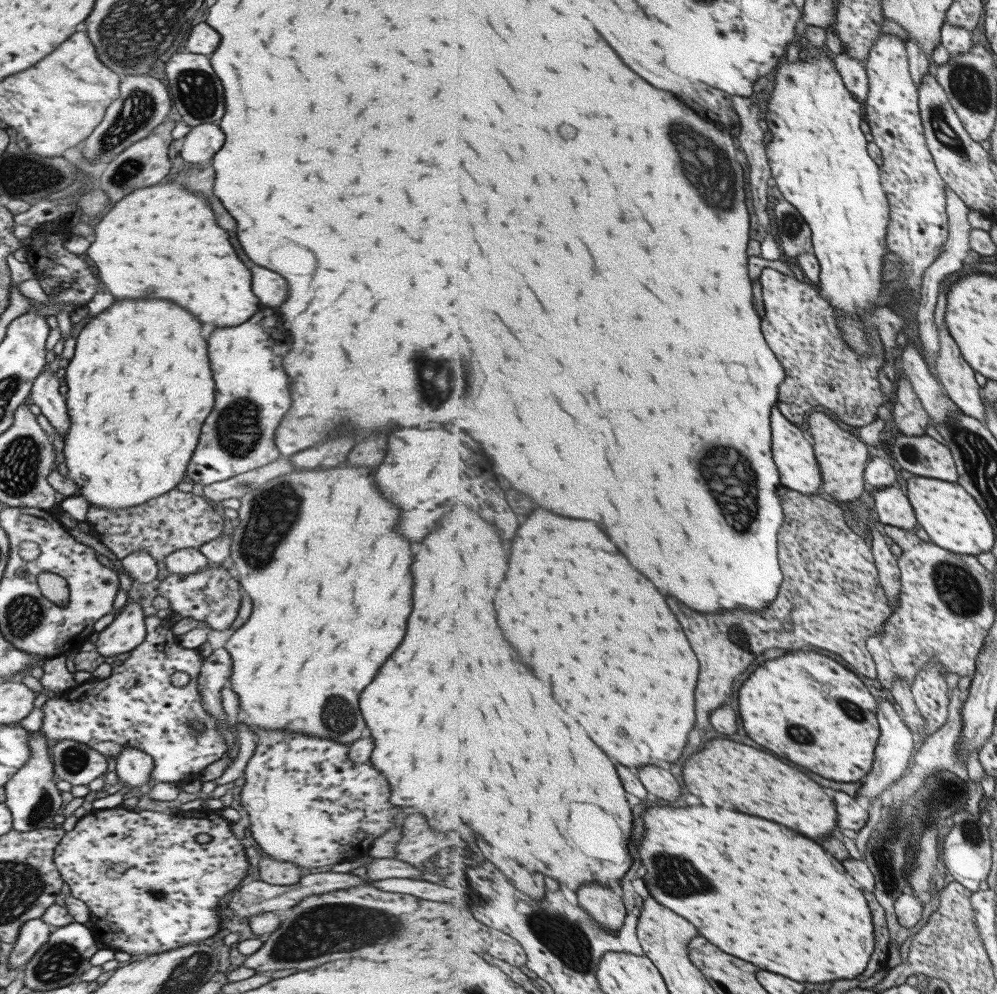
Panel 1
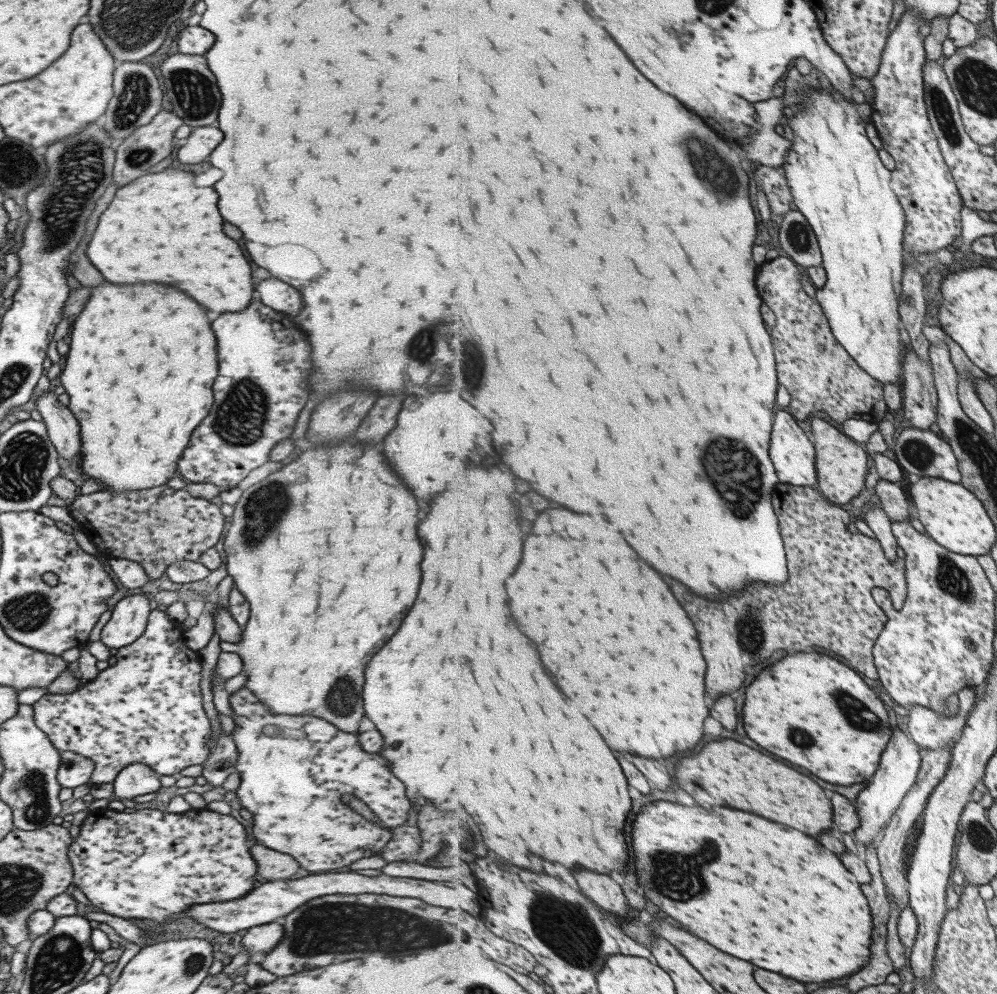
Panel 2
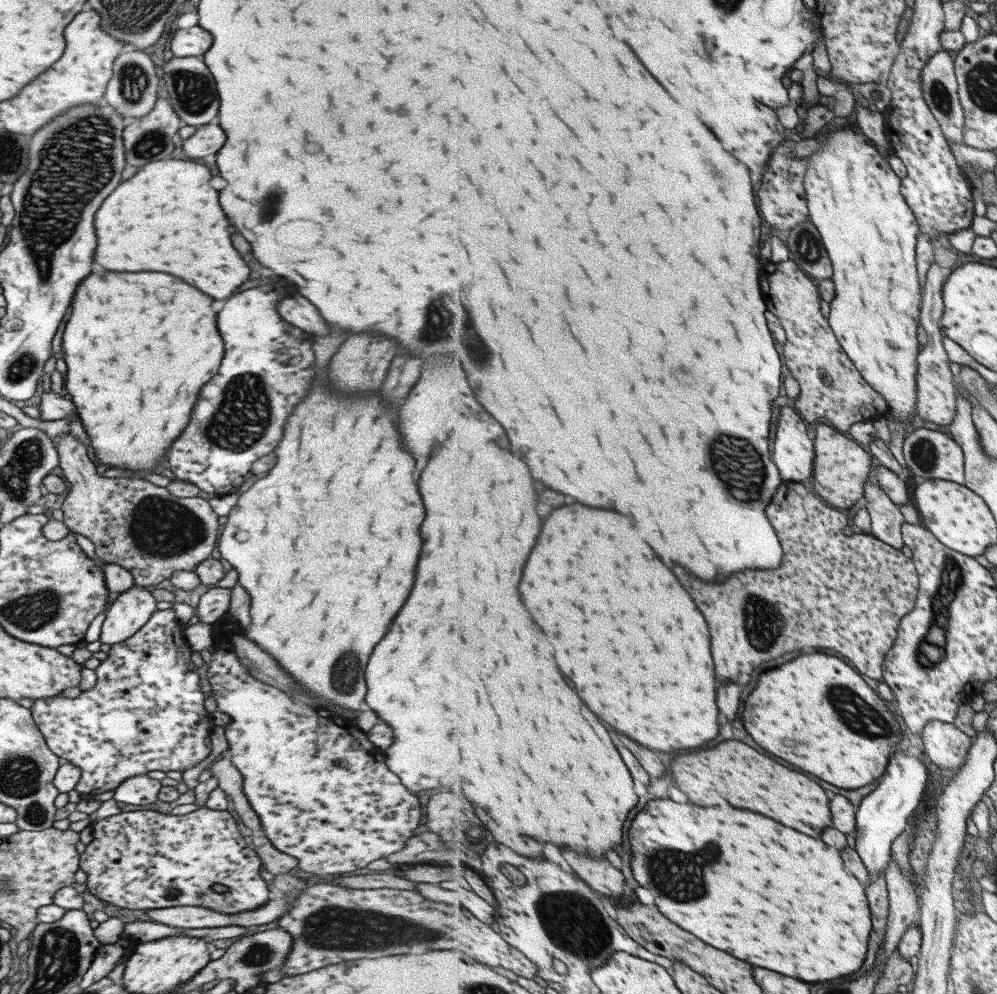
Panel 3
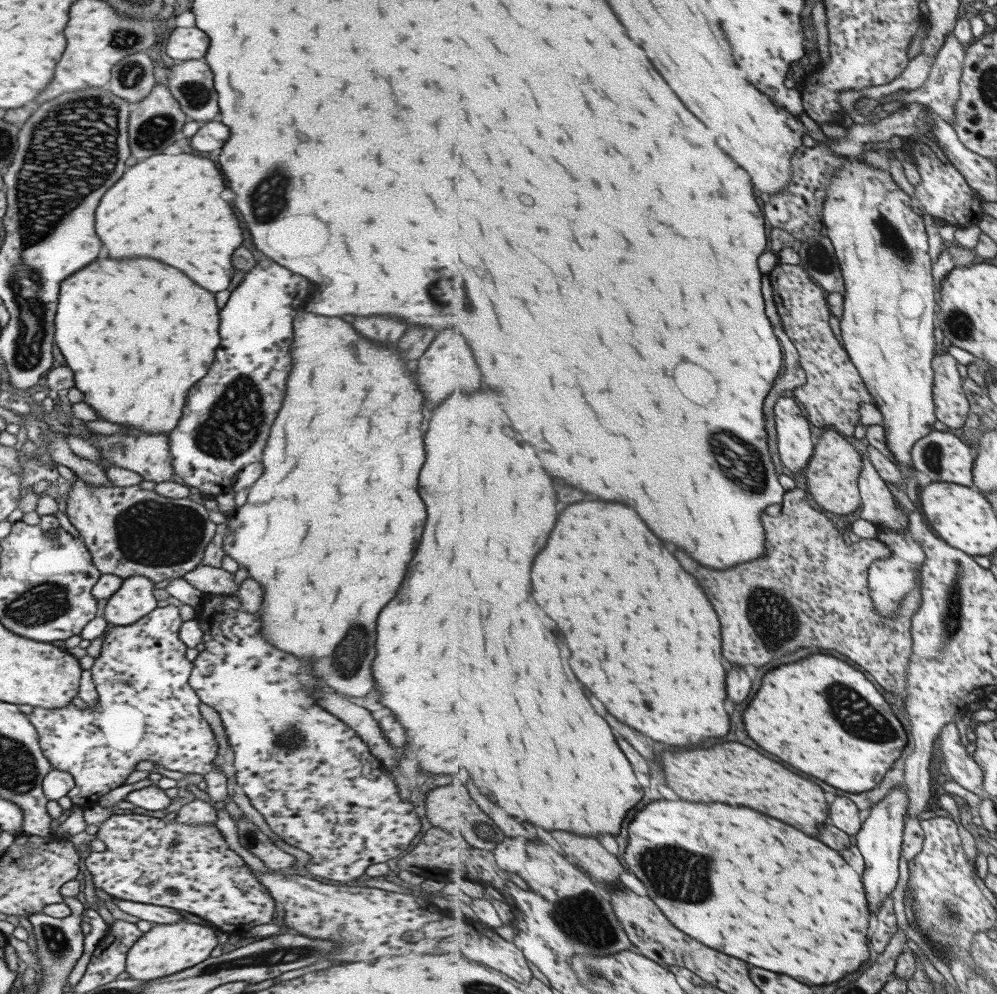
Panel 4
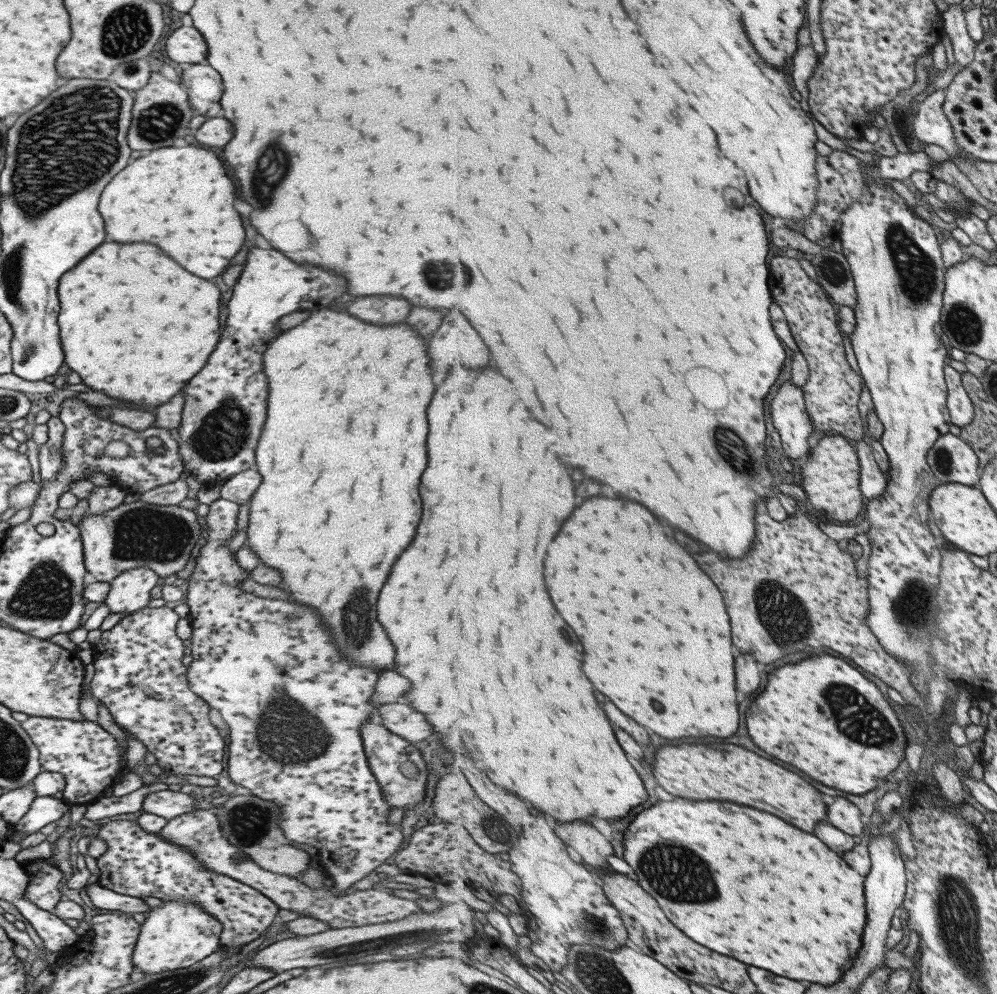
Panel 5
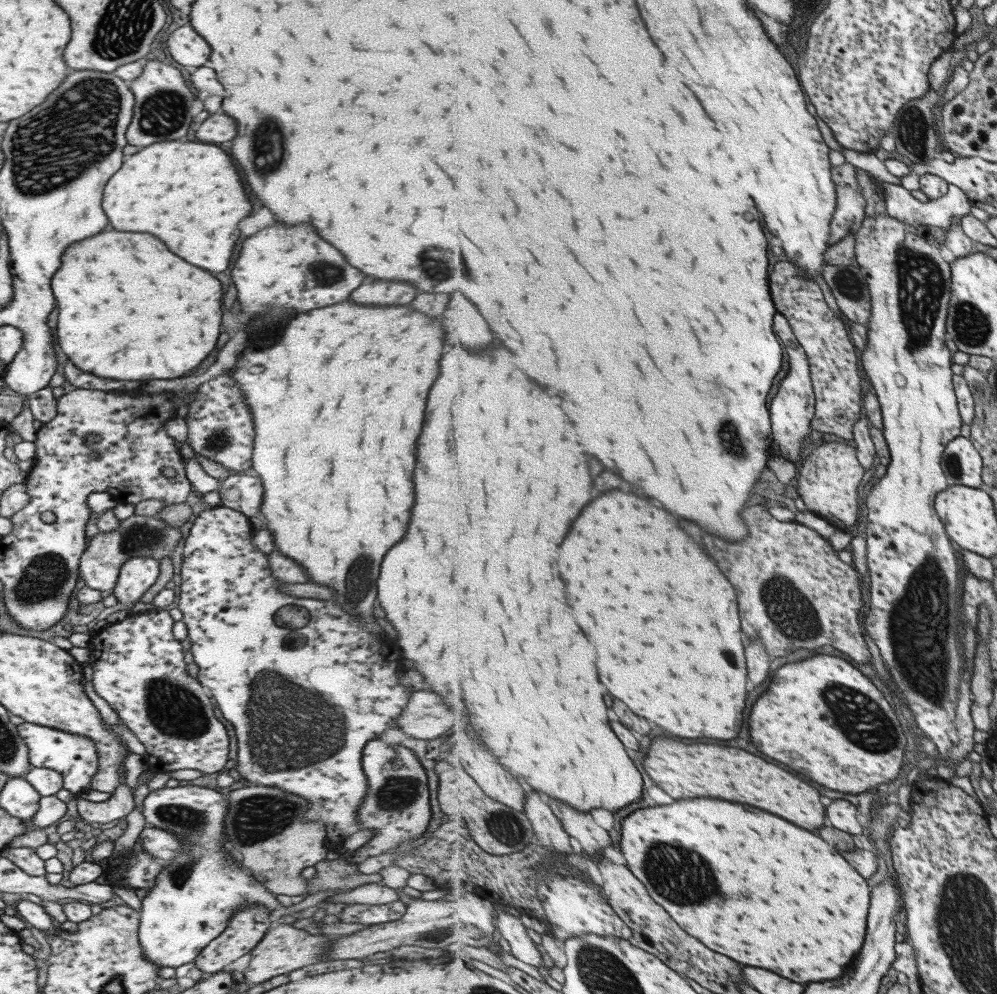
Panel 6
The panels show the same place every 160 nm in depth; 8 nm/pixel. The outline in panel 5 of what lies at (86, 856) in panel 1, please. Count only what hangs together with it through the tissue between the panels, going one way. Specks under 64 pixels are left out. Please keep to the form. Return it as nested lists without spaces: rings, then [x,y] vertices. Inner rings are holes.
[[[108,822],[100,826],[96,837],[106,844],[105,853],[95,859],[99,869],[98,886],[137,899],[154,897],[160,901],[191,901],[199,905],[222,924],[216,950],[225,953],[223,959],[255,945],[277,920],[278,906],[273,901],[228,876],[211,872],[195,855],[157,834],[143,832],[137,822]]]

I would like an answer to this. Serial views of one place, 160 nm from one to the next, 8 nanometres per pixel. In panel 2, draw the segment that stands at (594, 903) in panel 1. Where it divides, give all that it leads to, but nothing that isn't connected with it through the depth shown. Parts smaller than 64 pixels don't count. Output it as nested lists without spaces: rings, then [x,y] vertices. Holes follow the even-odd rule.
[[[579,870],[575,872],[581,892],[587,895],[603,910],[619,916],[629,912],[628,898],[623,894],[621,884],[617,884],[609,873],[595,872],[595,870]]]

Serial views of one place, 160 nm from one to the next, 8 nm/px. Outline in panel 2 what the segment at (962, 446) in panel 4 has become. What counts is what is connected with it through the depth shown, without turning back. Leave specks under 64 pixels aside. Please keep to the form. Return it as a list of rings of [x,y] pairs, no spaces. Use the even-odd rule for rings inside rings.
[[[909,427],[901,432],[893,446],[896,461],[904,468],[906,474],[919,475],[921,478],[935,476],[953,482],[962,482],[959,458],[949,441],[929,429]]]

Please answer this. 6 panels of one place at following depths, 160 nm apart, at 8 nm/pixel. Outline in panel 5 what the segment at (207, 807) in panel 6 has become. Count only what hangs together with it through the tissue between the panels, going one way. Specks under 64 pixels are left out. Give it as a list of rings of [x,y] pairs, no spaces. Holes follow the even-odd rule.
[[[168,789],[150,792],[143,798],[140,810],[143,813],[155,814],[169,821],[186,812],[197,809],[195,798],[180,791]],[[167,900],[161,901],[160,907],[152,907],[144,915],[143,922],[131,953],[131,966],[147,974],[165,972],[195,965],[219,947],[219,935],[222,924],[206,913],[199,905],[191,901]]]

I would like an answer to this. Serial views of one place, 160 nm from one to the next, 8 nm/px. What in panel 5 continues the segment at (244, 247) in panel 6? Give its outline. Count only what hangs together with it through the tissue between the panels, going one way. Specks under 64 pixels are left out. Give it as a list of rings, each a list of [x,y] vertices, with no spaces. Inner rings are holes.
[[[251,248],[247,252],[247,268],[243,264],[238,279],[232,286],[231,297],[226,306],[228,312],[225,327],[219,337],[219,344],[211,352],[201,372],[197,372],[197,375],[187,381],[181,389],[183,409],[178,426],[178,453],[189,476],[193,476],[193,479],[203,487],[210,487],[213,484],[221,486],[225,480],[248,470],[254,463],[257,439],[260,437],[261,427],[267,414],[268,386],[261,367],[261,356],[267,350],[267,344],[273,342],[279,335],[275,327],[276,320],[295,311],[315,308],[317,304],[327,306],[329,302],[335,300],[335,296],[337,298],[343,296],[345,288],[347,288],[345,278],[339,278],[327,270],[313,268],[309,264],[305,266],[295,264],[283,254],[277,254],[275,250]]]

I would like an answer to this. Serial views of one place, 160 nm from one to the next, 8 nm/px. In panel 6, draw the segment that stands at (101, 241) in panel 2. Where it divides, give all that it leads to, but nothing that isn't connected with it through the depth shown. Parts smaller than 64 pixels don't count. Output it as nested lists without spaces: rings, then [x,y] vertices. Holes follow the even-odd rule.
[[[177,140],[155,142],[131,154],[107,180],[101,208],[111,228],[149,232],[173,254],[207,272],[223,272],[229,266],[227,254],[239,236],[237,222],[251,212],[237,170],[221,148]]]

